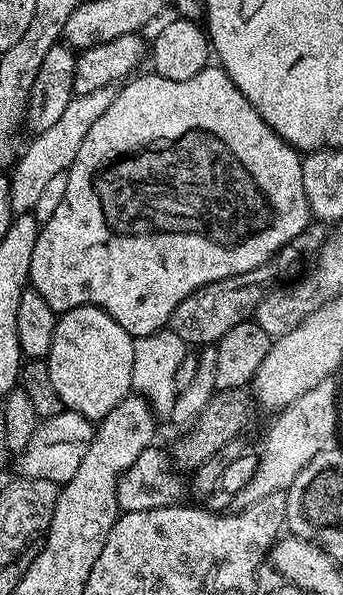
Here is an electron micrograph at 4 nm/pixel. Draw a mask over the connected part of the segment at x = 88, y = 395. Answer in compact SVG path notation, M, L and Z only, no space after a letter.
M92 304L59 313L54 326L54 342L50 342L50 354L46 359L50 382L65 409L82 414L93 422L110 414L110 410L114 410L114 406L118 406L118 402L122 402L133 391L134 337L122 330L122 326L118 326L118 322L110 318L110 314Z

